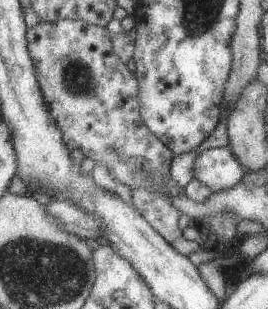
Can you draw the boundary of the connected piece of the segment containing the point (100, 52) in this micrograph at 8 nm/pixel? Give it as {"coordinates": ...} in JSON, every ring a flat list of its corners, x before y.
{"coordinates":[[60,19,58,22,46,22,40,21,35,26,29,28,29,49,30,56,33,57,33,63,36,65,37,71,37,81,41,87,42,96,45,99,45,103,49,108,50,114,55,120,55,124,61,130,62,140,65,141,65,144,69,148,70,152,74,148,80,148,82,154,85,157,91,158,96,164,103,164,107,168,107,172,118,182,122,182,130,188,131,196,133,197,134,207,142,214,142,216,152,225,152,228,168,242,171,244,180,254,184,256,189,256,193,252,200,250,206,246,198,244,196,241,189,241,182,235,182,230,178,225,178,220,180,220,181,212,174,206,174,203,167,197,167,183,170,179,170,163,174,158,173,152,166,148,165,144,162,144,161,140,158,140,158,137,150,132,148,126,146,126,145,120,142,118,140,112,140,103,139,103,139,84,138,79,136,78,135,73,130,71,126,67,126,63,114,53,114,48,112,47,112,34,106,27,99,27,90,23,87,23,83,20,78,19]]}

